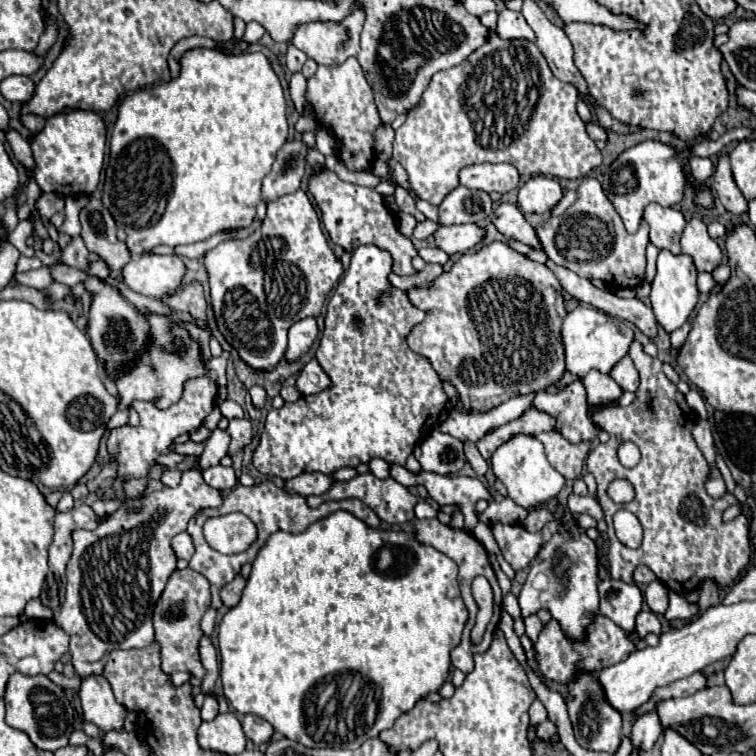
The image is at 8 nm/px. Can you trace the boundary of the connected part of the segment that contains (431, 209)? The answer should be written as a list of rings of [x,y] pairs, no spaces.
[[[417,200],[415,206],[417,206],[417,210],[419,210],[423,216],[427,216],[429,220],[433,220],[433,222],[440,225],[437,206],[431,205],[429,202],[425,202],[425,200]]]

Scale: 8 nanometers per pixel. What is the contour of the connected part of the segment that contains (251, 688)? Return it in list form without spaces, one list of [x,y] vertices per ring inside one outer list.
[[[333,512],[329,514],[327,518],[321,518],[317,520],[315,524],[311,524],[305,532],[299,532],[299,534],[291,534],[291,532],[275,532],[271,534],[271,538],[267,540],[267,544],[261,548],[259,556],[255,558],[253,562],[253,570],[251,570],[251,576],[247,580],[247,586],[243,590],[243,596],[239,600],[239,604],[235,608],[229,608],[229,612],[223,616],[221,624],[219,624],[219,654],[221,654],[221,682],[223,682],[223,692],[225,692],[225,698],[227,702],[235,708],[237,714],[255,714],[255,716],[261,716],[263,720],[267,720],[269,724],[273,724],[275,732],[289,738],[289,740],[295,740],[307,748],[359,748],[365,740],[369,738],[375,738],[379,736],[379,732],[383,730],[389,730],[393,726],[393,722],[403,714],[403,712],[409,712],[417,700],[425,698],[429,692],[437,692],[441,688],[441,684],[445,682],[447,674],[449,674],[449,652],[461,642],[461,632],[463,632],[463,626],[467,622],[467,608],[461,600],[461,594],[459,594],[459,582],[457,582],[457,564],[453,560],[449,560],[449,556],[437,552],[435,548],[431,546],[425,546],[425,544],[419,544],[415,540],[413,534],[407,534],[407,532],[395,532],[395,530],[375,530],[375,528],[369,528],[365,522],[357,520],[353,514],[349,512]]]

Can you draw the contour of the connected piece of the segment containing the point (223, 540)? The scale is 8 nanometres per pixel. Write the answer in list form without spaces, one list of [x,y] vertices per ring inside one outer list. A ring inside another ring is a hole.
[[[225,514],[209,518],[203,526],[205,540],[221,554],[245,552],[257,540],[257,526],[245,514]]]

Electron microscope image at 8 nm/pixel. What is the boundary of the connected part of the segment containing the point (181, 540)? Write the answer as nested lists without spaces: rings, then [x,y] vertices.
[[[187,532],[177,534],[177,536],[171,540],[171,548],[173,548],[175,556],[177,556],[177,558],[183,558],[183,560],[191,560],[191,556],[193,556],[193,552],[195,552],[195,546],[193,546],[193,542],[191,542],[191,538],[189,538]]]

